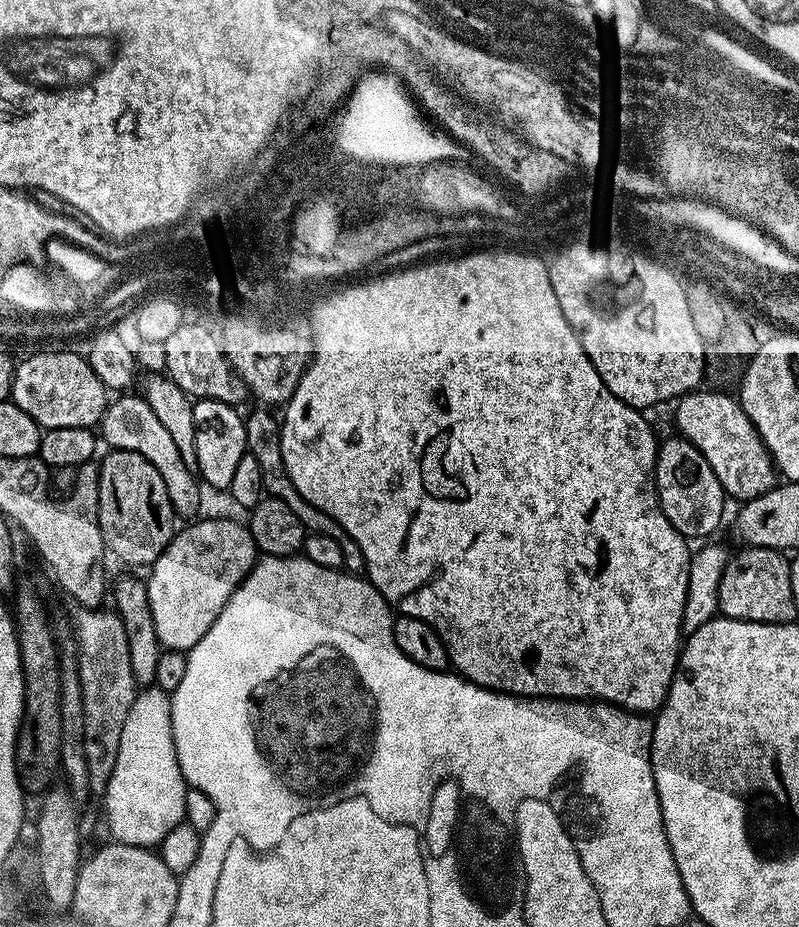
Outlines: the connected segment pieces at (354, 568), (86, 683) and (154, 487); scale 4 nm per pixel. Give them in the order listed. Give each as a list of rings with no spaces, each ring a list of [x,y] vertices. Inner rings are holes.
[[[256,406],[252,413],[247,413],[244,416],[244,429],[248,443],[246,452],[247,455],[256,459],[262,470],[265,493],[286,502],[286,506],[290,506],[290,510],[294,510],[294,514],[298,514],[298,518],[304,523],[304,527],[309,533],[317,532],[334,542],[338,542],[338,547],[342,549],[344,568],[347,571],[353,574],[363,573],[364,559],[362,558],[362,550],[358,550],[358,542],[354,542],[354,538],[350,538],[350,534],[346,534],[346,530],[342,530],[342,526],[338,526],[338,522],[334,522],[334,518],[330,518],[322,510],[310,506],[310,502],[306,502],[306,498],[302,498],[302,494],[298,494],[298,490],[294,490],[294,482],[290,482],[290,478],[286,474],[286,466],[282,462],[280,420],[277,417],[272,417],[268,412],[271,411],[267,407]]]
[[[97,606],[77,613],[76,620],[74,616],[74,635],[80,651],[82,706],[86,710],[86,767],[90,770],[91,795],[100,798],[108,789],[110,774],[114,774],[114,762],[118,762],[118,745],[122,743],[122,726],[126,723],[126,714],[130,714],[130,706],[136,697],[138,685],[130,670],[130,646],[119,612],[107,612],[104,606]]]
[[[112,450],[107,453],[109,456],[105,460],[99,461],[100,466],[100,509],[98,510],[98,522],[100,529],[104,535],[104,546],[109,553],[112,552],[124,564],[144,564],[150,566],[162,554],[162,550],[166,550],[166,546],[171,542],[173,536],[178,531],[178,517],[170,502],[170,494],[166,494],[166,482],[162,482],[162,474],[158,474],[158,470],[154,470],[154,466],[150,462],[146,462],[146,458],[142,458],[142,454],[134,454],[130,450]]]

